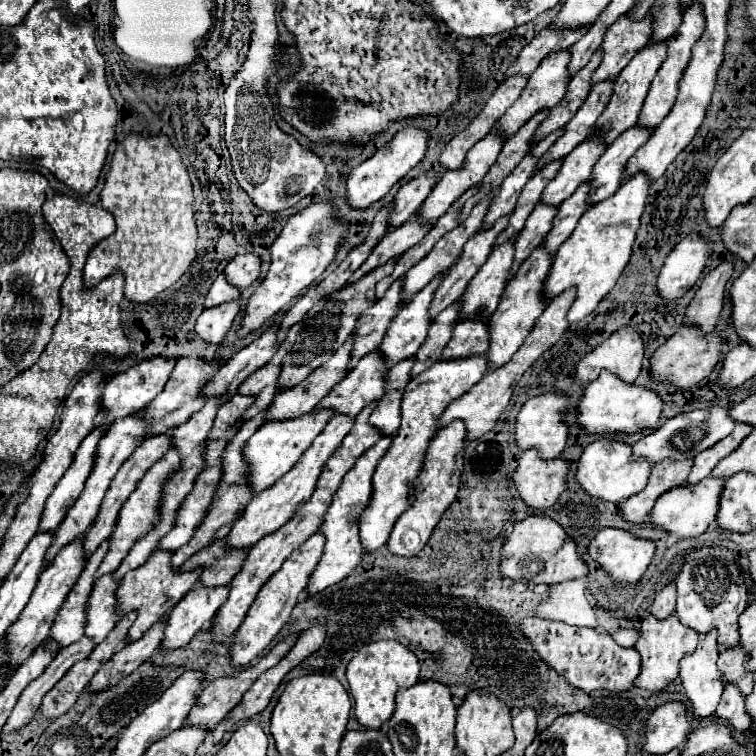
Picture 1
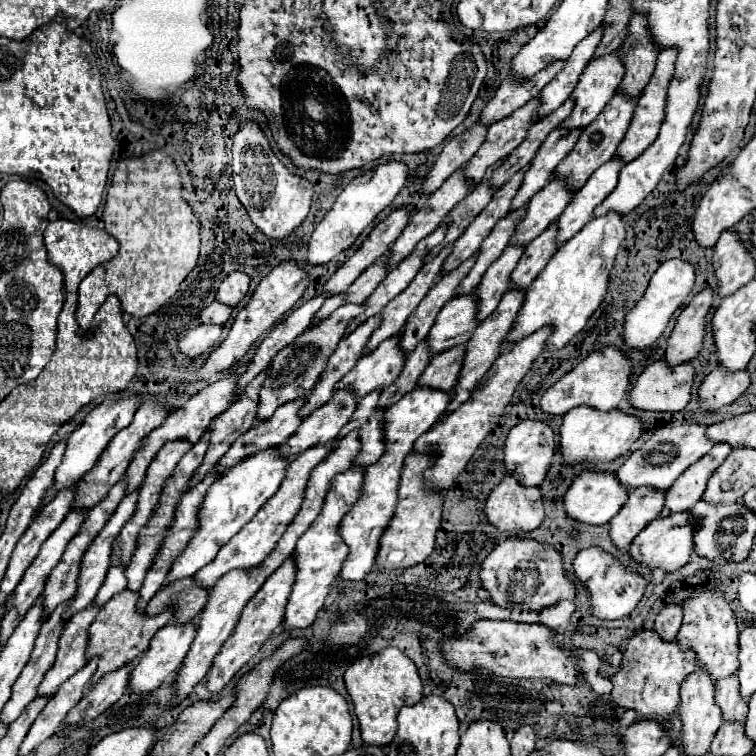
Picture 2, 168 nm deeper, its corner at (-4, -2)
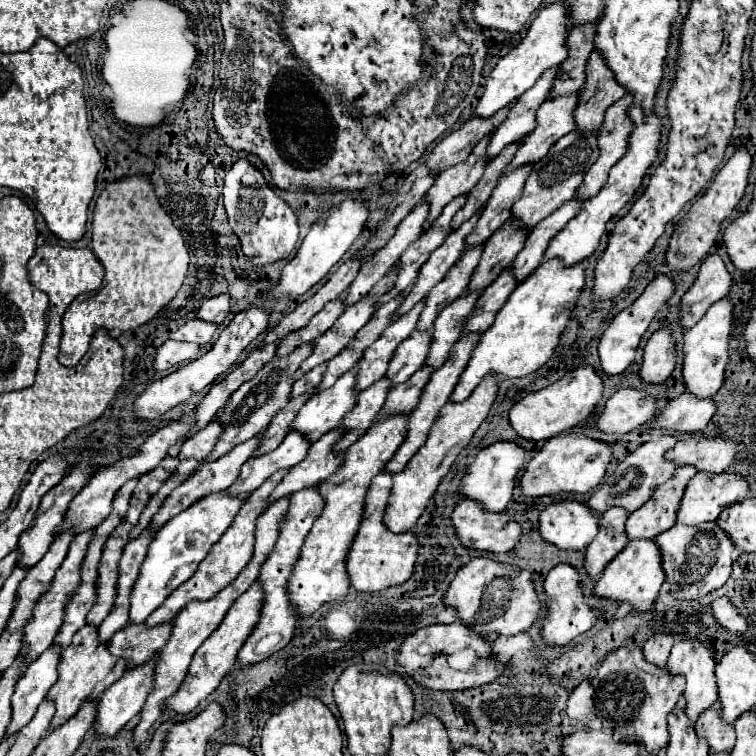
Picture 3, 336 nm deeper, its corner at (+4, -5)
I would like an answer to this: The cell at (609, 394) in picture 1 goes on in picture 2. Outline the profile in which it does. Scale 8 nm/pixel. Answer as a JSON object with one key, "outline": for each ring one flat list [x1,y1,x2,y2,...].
{"outline":[[586,404,572,408,570,412,564,414,564,422,560,428,560,450,564,454,564,464,576,462,594,464,614,460,616,456,626,454,642,432,644,422,634,414,626,414,622,410,598,412,598,408,586,408]]}

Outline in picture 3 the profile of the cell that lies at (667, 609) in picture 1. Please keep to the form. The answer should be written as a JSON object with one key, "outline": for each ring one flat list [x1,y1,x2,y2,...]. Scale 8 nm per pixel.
{"outline":[[656,633,654,637,650,637,644,645,644,659,648,663,654,663,656,667,666,667,668,661,668,653,674,645,674,637,670,633]]}

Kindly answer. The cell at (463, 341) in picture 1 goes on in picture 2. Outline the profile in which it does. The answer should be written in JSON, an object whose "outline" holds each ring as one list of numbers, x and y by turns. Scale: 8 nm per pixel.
{"outline":[[454,346,452,350,440,352,428,364,426,374,420,376,420,386,432,386,446,392,452,390,460,374,462,360,464,360,464,346]]}

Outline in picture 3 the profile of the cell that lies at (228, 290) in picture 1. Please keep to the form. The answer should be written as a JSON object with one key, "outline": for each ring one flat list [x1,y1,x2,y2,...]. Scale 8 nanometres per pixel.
{"outline":[[192,319,186,325,182,325,180,329,176,329,174,333,170,333,170,339,174,341,188,341,188,343,196,343,196,345,204,345,208,341,212,341,214,333,216,333,216,325,214,323,206,323,206,321,198,321]]}

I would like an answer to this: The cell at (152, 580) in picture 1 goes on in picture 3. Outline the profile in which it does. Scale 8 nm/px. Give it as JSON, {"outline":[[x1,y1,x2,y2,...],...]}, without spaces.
{"outline":[[82,627,70,647,66,647,60,655,60,663,58,663,58,681,54,683,54,687,48,693,48,699,54,703,56,713,54,719,50,721,48,729,56,729,62,723,66,723,70,717,74,717,78,713,78,709,82,707,82,703,86,701,96,701,100,697,102,691,106,691,114,681,118,681,126,671,126,661,114,663,114,655,110,655,106,645,100,645,98,641,98,629,96,627]]}

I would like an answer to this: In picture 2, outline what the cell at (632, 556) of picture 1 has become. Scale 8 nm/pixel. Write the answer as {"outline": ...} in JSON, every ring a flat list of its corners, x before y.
{"outline":[[598,546,584,548,578,552,574,560,574,574,580,578,580,582,588,586,592,596,592,614,602,620,616,620,628,616,640,602,646,588,646,580,642,574,638,574,636,570,632,570,630,566,626,566,624,562,620,562,610,552]]}

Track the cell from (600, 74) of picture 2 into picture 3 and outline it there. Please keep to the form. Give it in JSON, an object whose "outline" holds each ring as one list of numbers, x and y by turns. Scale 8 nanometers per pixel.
{"outline":[[578,93,544,101,538,107,536,127,524,137,522,145,518,147,514,159,506,165,504,173,520,169,528,163,538,163,538,159,542,159,542,155,548,153,552,143,556,143,566,133,574,131,574,105,576,103,578,103]]}

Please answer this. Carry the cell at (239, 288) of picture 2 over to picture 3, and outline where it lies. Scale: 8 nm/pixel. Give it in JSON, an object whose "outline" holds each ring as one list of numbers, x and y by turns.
{"outline":[[218,295,208,299,196,313,196,319,208,321,208,323,216,323,220,325,224,321,224,317,228,315,230,309,230,295]]}

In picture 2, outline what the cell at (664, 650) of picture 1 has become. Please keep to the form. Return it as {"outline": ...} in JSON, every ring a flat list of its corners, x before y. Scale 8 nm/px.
{"outline":[[640,630,632,636,624,650,622,670,610,680,614,684,612,698,622,708,634,708,646,718,658,718,662,722,670,720,670,714,680,704,680,684,682,680,696,670,694,652,678,648,678,642,666,642,654,630]]}

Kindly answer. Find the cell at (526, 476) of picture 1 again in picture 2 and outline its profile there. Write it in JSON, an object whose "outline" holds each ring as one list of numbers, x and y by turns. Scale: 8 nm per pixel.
{"outline":[[506,474,486,502,486,516,500,532,524,534,544,520,542,488,526,488,516,476]]}

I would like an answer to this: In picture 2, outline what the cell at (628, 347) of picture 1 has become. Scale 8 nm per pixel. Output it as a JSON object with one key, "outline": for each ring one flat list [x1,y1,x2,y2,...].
{"outline":[[604,346,600,350,594,350,574,370,570,370,554,386,550,386,540,400,540,408,548,414,566,414,570,408,580,404,588,404,598,410,612,410,626,398,630,376,632,362,626,352,616,346]]}

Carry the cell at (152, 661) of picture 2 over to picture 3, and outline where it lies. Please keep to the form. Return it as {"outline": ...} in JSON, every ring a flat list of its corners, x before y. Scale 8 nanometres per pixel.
{"outline":[[154,659,142,667,134,667,108,687,96,705,94,729,102,737,114,737,134,715,140,713,152,683,154,683]]}

